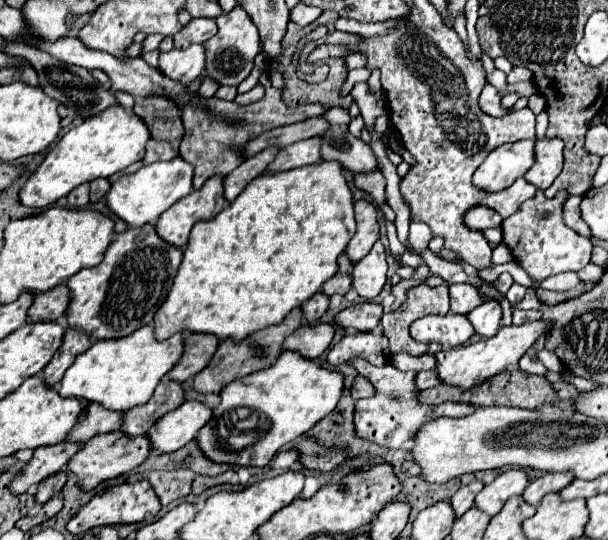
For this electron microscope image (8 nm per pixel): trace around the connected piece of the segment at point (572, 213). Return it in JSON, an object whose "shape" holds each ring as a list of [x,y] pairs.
{"shape":[[[570,197],[566,203],[564,203],[564,221],[570,225],[570,227],[574,227],[576,231],[580,231],[582,235],[586,235],[586,237],[592,237],[590,235],[590,231],[588,231],[588,225],[584,225],[584,221],[582,221],[582,215],[580,215],[580,197]]]}

